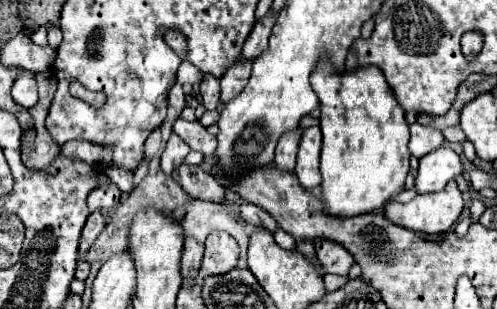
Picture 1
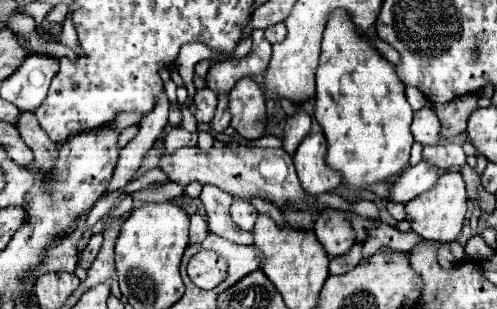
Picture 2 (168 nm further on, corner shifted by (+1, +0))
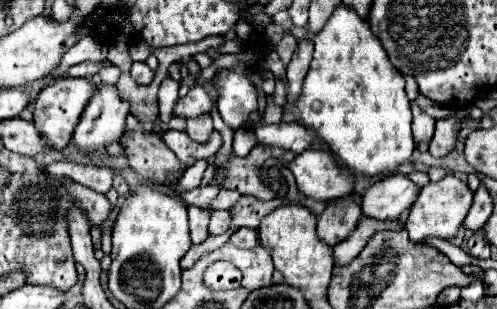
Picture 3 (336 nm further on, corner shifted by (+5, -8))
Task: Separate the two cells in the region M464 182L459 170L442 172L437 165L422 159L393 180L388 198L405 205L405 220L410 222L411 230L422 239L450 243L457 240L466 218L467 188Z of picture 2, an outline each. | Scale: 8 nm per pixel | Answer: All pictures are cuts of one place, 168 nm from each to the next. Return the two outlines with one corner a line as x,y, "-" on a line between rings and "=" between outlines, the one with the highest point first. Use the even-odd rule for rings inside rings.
422,159
419,164
409,166
406,171
393,180
389,199
395,203
406,204
409,200
429,192
438,183
442,171
429,160
=
459,170
443,171
438,183
429,192
416,196
405,204
406,221
411,230
425,240
450,243
457,240
462,230
467,211
467,188

